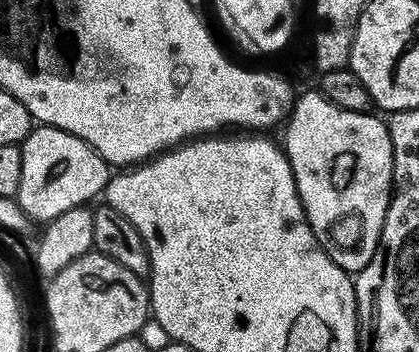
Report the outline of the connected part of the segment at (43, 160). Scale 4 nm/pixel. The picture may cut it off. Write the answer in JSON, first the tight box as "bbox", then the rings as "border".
{"bbox":[16,126,111,222],"border":[[[48,126],[34,127],[28,138],[20,145],[23,154],[23,178],[19,178],[19,190],[16,194],[17,205],[26,212],[30,221],[48,222],[51,218],[59,218],[66,210],[71,210],[80,204],[88,205],[102,195],[111,175],[110,165],[87,142],[75,138],[58,128]]]}

